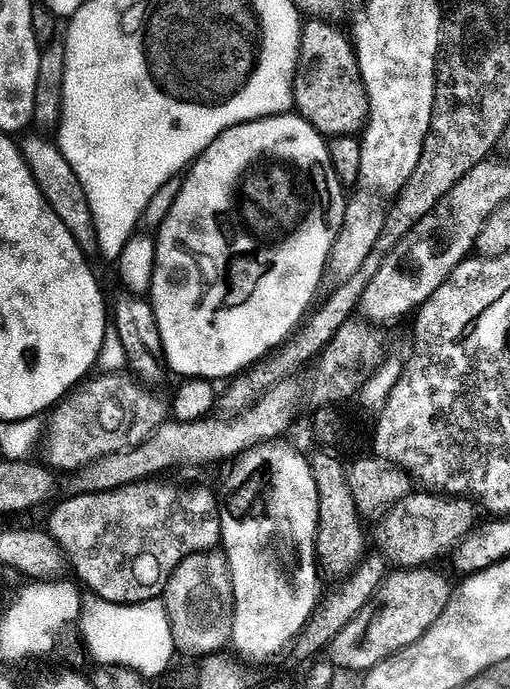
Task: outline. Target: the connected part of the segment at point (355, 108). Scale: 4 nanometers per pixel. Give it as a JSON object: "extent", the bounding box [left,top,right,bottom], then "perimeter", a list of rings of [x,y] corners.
{"extent":[292,19,368,138],"perimeter":[[[327,19],[308,21],[300,33],[300,57],[292,79],[295,111],[325,138],[356,136],[368,120],[368,95],[353,41]]]}

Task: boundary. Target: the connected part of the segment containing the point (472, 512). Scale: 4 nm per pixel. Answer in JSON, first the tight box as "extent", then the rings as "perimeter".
{"extent":[384,492,476,568],"perimeter":[[[410,492],[400,499],[389,515],[390,524],[384,530],[389,561],[398,568],[427,567],[448,552],[452,553],[460,543],[475,531],[476,508],[467,497],[448,497],[434,492],[415,494]]]}

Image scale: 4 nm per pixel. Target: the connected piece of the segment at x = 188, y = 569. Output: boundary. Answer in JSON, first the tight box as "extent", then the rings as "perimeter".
{"extent":[162,550,232,656],"perimeter":[[[211,550],[190,554],[174,570],[170,582],[166,586],[162,603],[170,618],[170,630],[174,634],[174,642],[181,653],[190,652],[207,656],[221,651],[223,644],[227,645],[232,637],[232,575],[228,565],[228,557],[223,551]]]}

